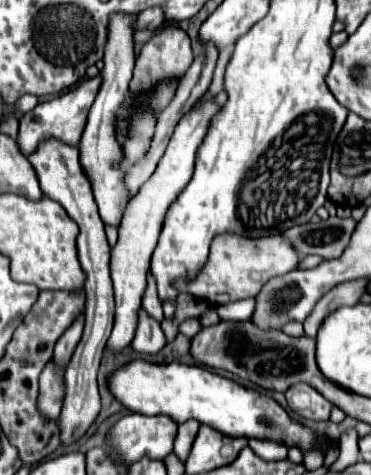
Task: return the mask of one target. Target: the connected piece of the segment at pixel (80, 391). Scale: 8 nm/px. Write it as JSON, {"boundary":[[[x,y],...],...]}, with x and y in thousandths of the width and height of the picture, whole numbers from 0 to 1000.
{"boundary":[[[146,288],[119,293],[102,301],[97,318],[70,326],[70,335],[86,343],[86,352],[102,364],[108,398],[124,415],[162,427],[178,448],[210,469],[216,495],[210,495],[210,545],[232,575],[232,655],[226,655],[226,701],[221,714],[173,781],[173,853],[167,869],[156,878],[162,895],[162,937],[183,941],[205,933],[237,899],[253,891],[253,882],[270,869],[270,832],[264,832],[264,773],[275,756],[275,739],[286,731],[286,718],[302,697],[307,680],[307,613],[302,613],[302,587],[296,587],[296,520],[280,491],[280,469],[264,453],[264,436],[253,427],[253,411],[243,398],[243,381],[232,377],[216,343],[210,343],[210,314],[194,305],[178,305]]]}

